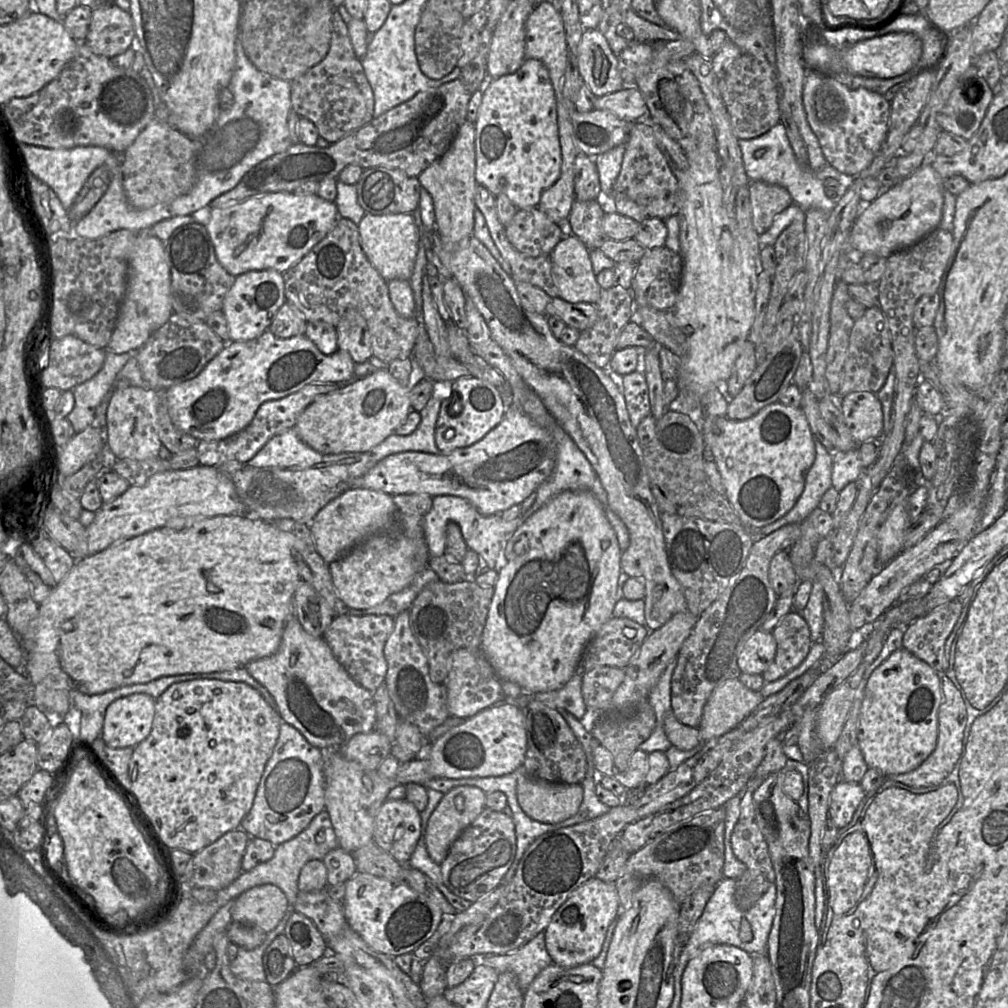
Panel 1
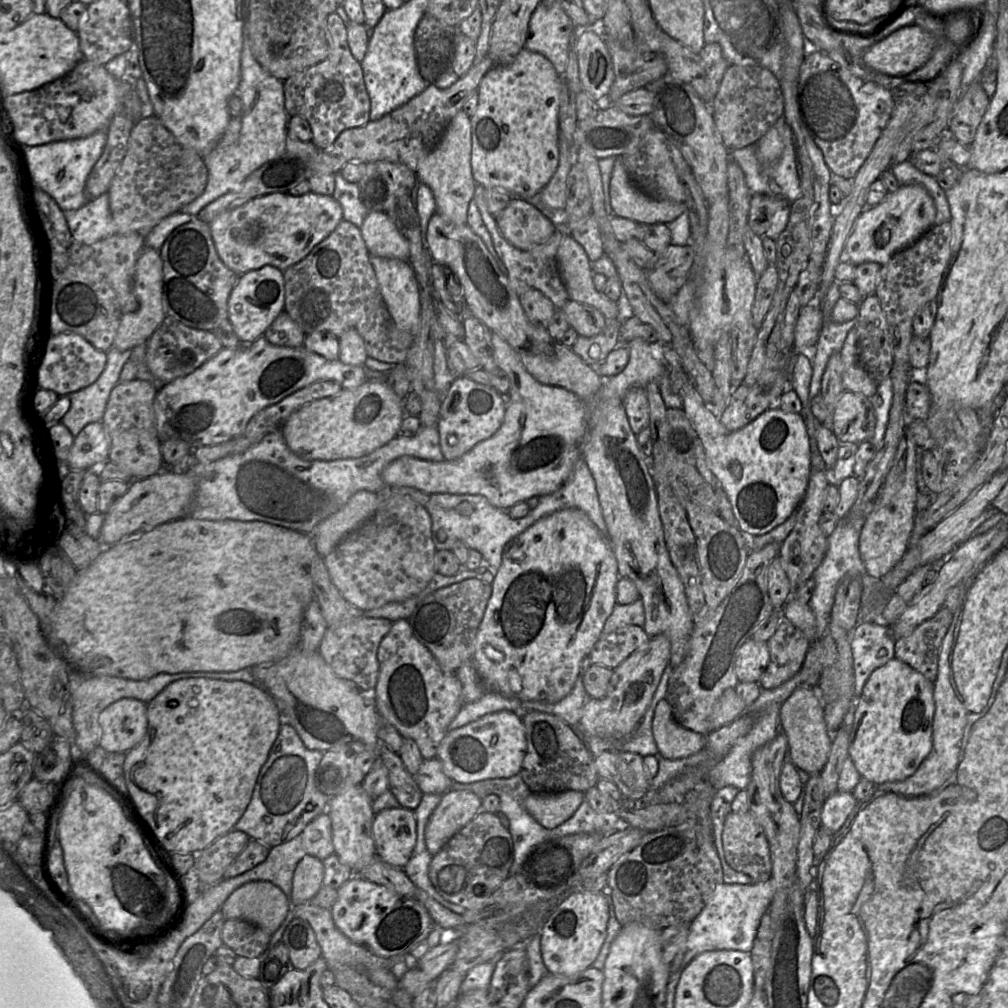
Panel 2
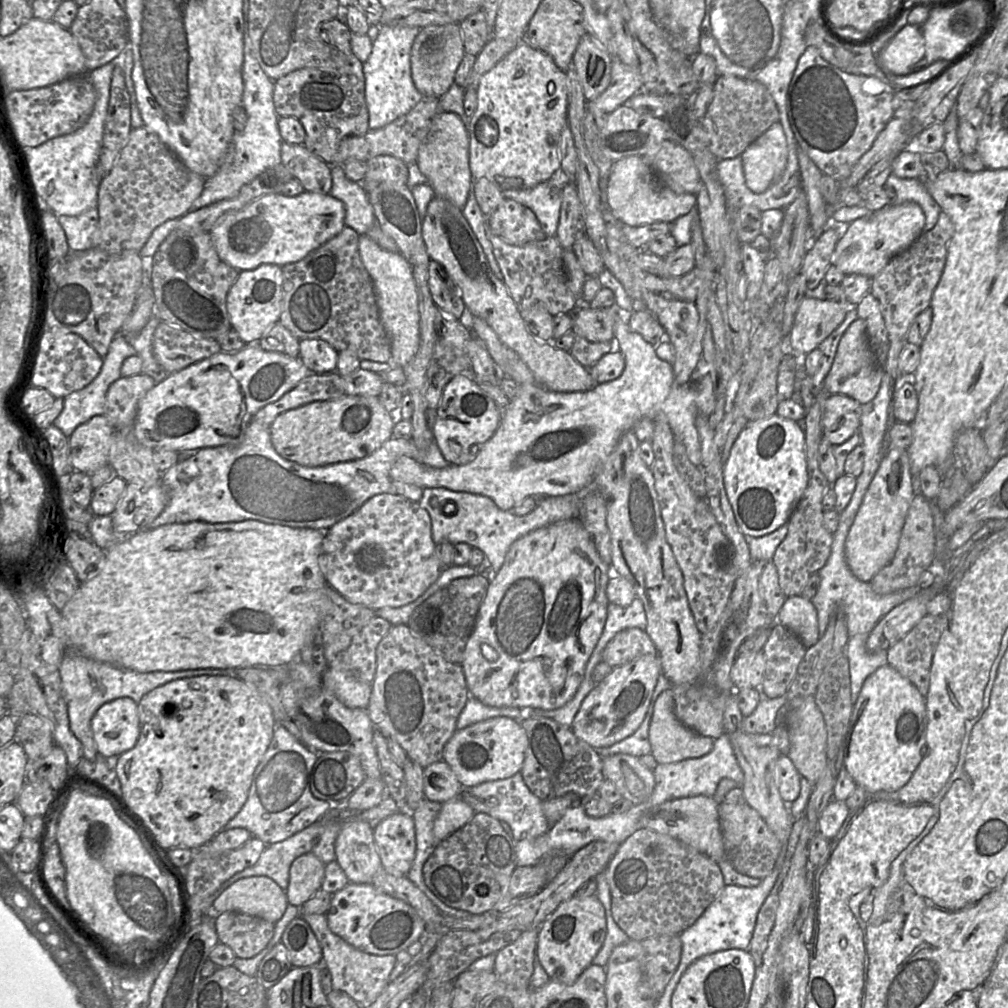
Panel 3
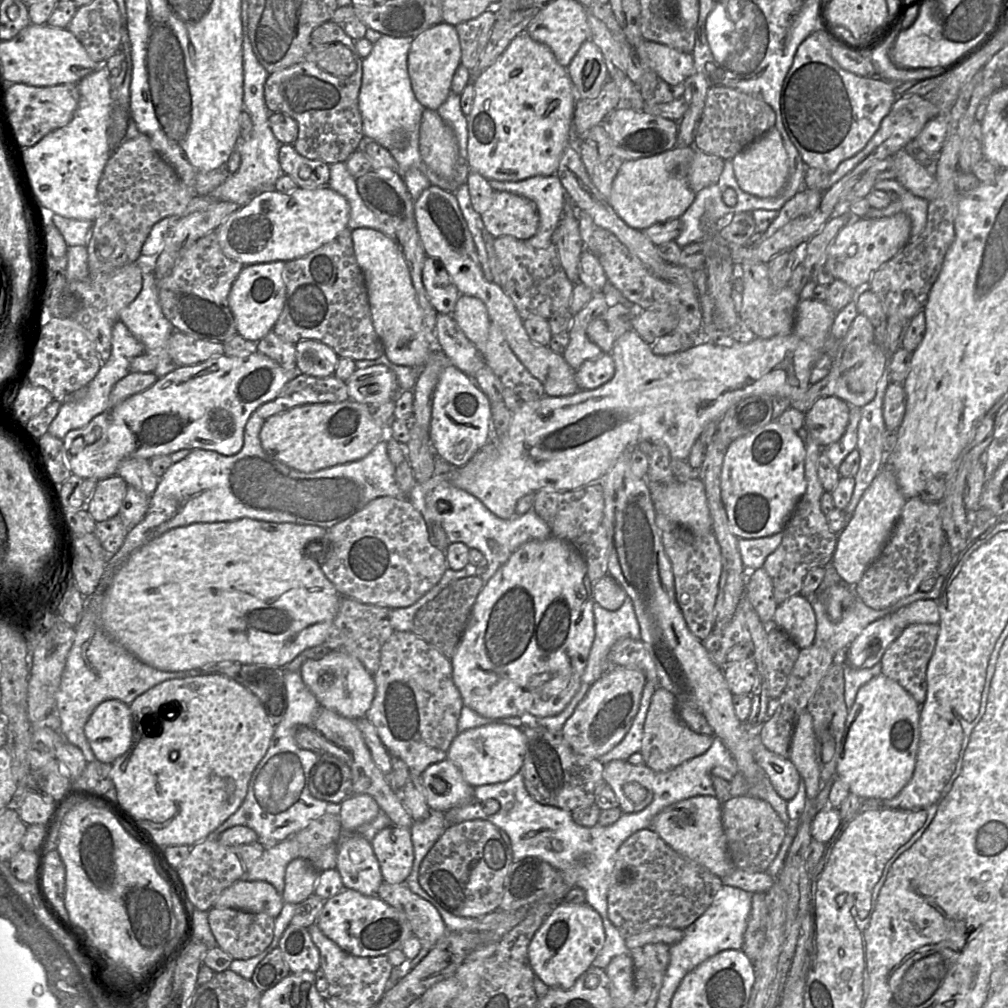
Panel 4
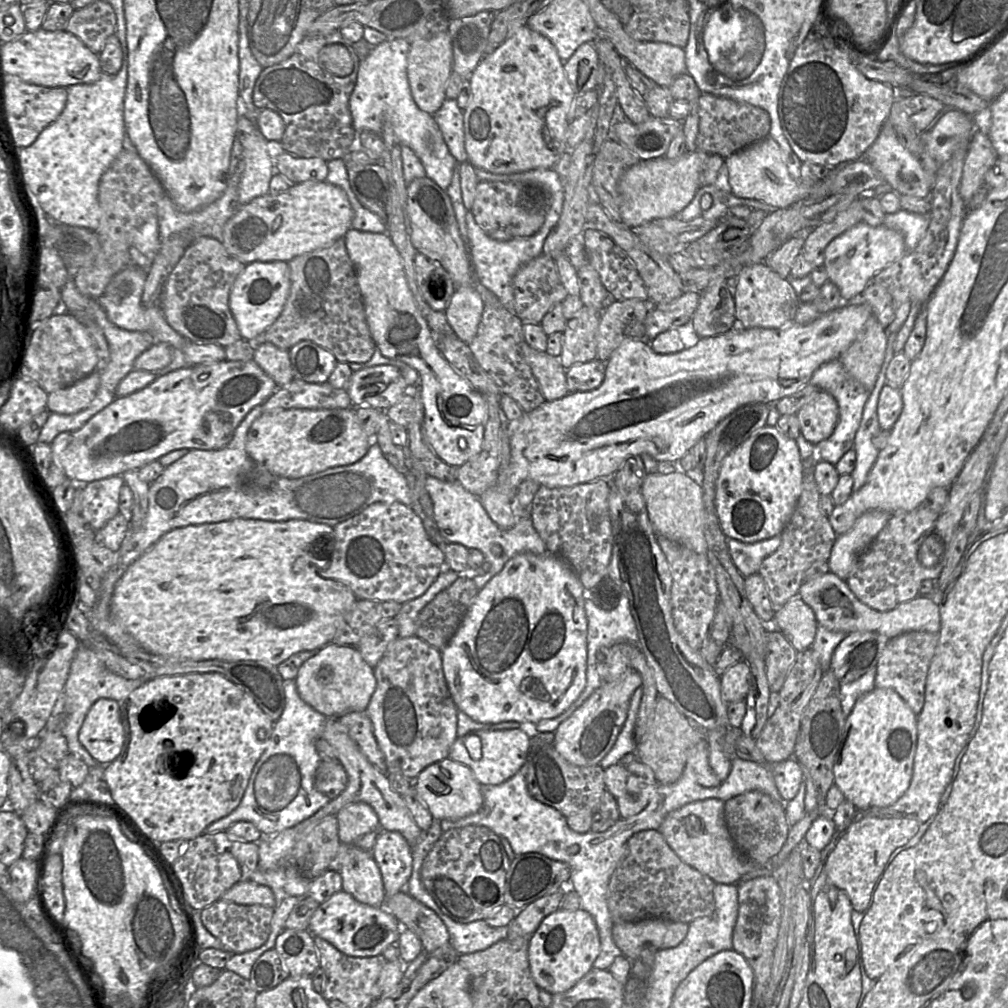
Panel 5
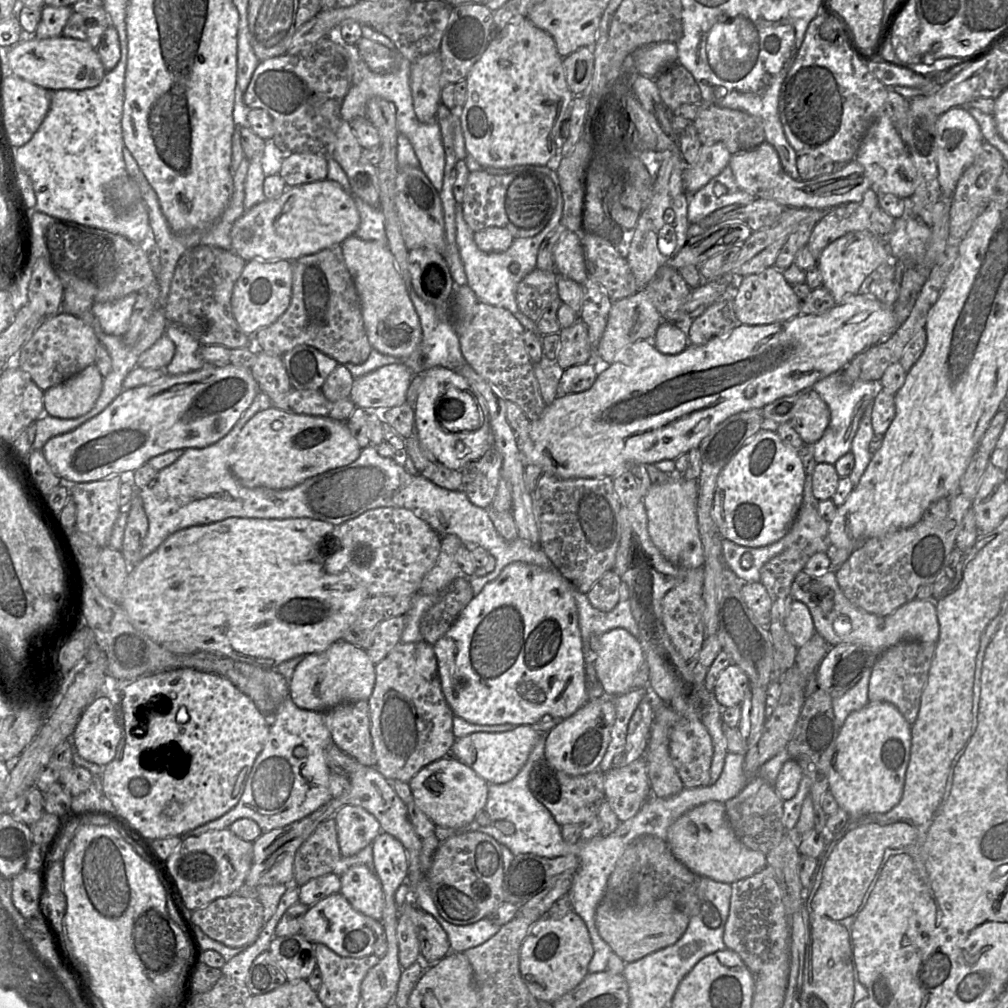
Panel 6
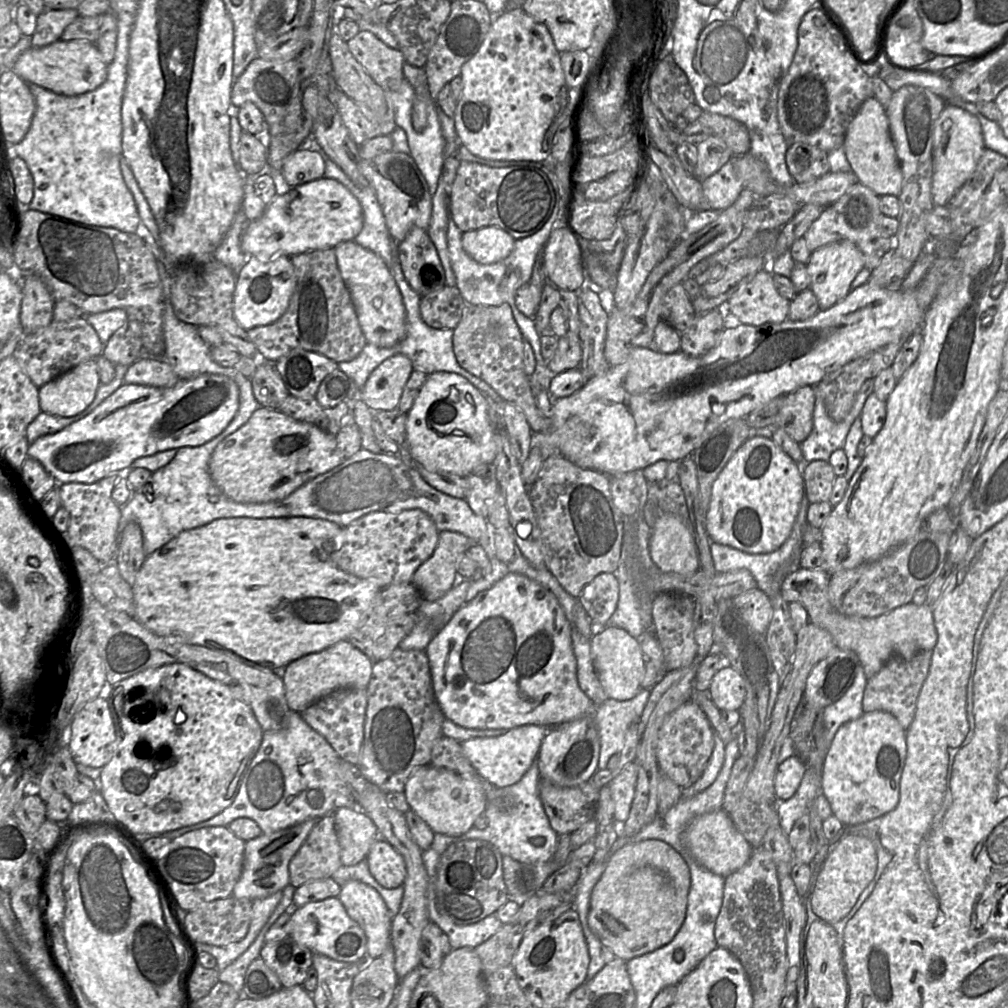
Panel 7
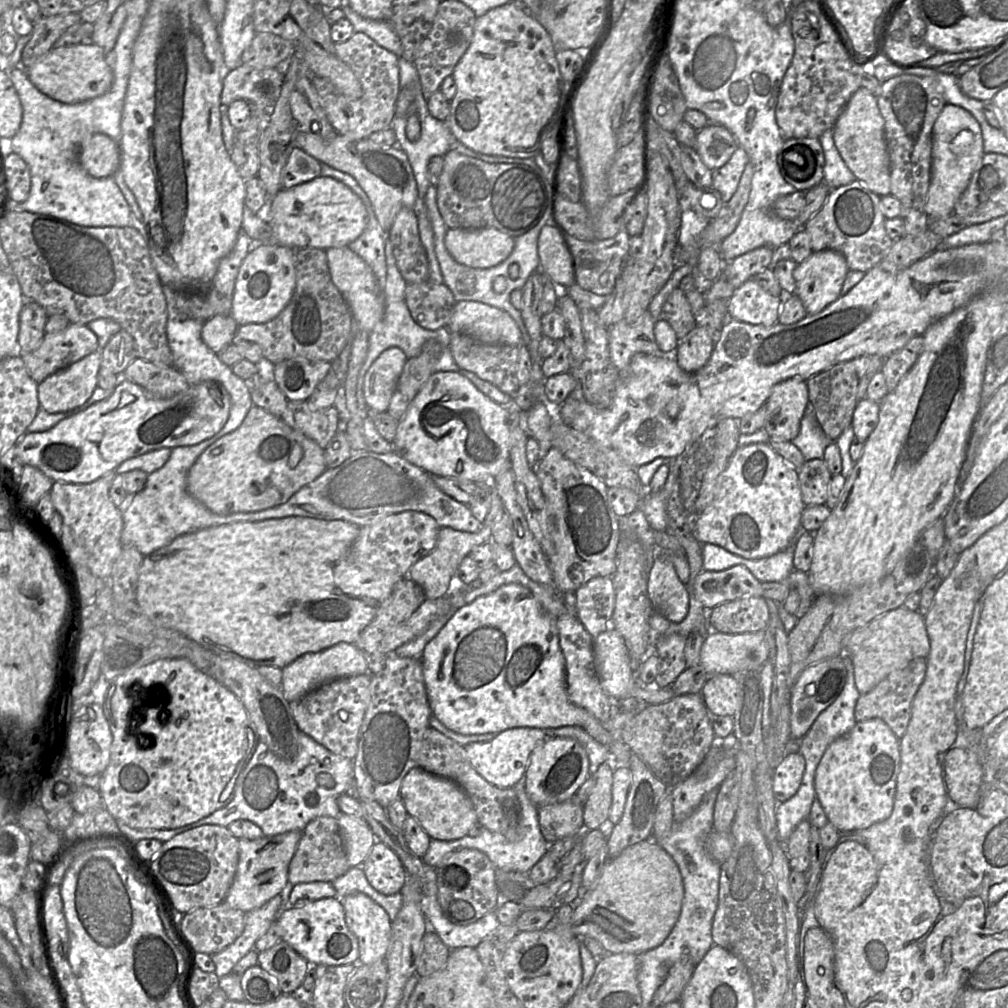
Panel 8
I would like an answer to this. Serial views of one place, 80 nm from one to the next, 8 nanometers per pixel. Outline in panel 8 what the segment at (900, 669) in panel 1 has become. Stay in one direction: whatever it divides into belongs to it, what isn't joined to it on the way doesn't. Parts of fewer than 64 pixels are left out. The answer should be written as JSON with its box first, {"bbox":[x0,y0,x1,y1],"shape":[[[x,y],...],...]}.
{"bbox":[814,719,900,832],"shape":[[[881,719],[856,722],[845,735],[833,741],[826,749],[814,778],[816,799],[819,800],[828,821],[841,832],[866,829],[889,818],[894,806],[896,781],[900,771],[900,740]]]}

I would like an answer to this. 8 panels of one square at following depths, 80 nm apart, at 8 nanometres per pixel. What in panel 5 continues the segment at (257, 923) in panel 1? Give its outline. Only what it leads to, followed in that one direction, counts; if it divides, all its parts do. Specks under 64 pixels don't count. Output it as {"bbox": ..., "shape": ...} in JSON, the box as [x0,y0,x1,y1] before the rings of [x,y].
{"bbox":[220,881,276,909],"shape":[[[242,881],[228,889],[220,898],[241,905],[259,904],[275,909],[276,902],[272,890],[254,881]]]}

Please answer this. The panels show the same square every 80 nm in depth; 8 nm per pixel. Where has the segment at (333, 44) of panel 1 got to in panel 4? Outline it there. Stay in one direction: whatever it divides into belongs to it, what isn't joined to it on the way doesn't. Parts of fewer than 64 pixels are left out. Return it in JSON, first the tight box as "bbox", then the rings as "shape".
{"bbox":[264,21,365,165],"shape":[[[333,21],[324,22],[311,33],[311,43],[314,47],[327,47],[336,42],[344,44],[354,55],[356,69],[350,76],[337,77],[321,69],[315,63],[305,61],[269,74],[264,87],[264,98],[268,109],[271,112],[287,114],[298,124],[298,137],[293,144],[295,150],[308,159],[321,160],[328,165],[346,162],[347,159],[360,148],[360,143],[365,137],[363,133],[362,116],[359,110],[363,59],[356,51],[355,40],[346,34],[343,25]]]}

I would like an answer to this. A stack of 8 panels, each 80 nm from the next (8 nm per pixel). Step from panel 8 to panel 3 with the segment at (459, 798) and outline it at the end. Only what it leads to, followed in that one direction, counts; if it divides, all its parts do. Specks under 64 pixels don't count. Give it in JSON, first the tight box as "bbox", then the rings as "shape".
{"bbox":[424,760,463,803],"shape":[[[439,760],[424,768],[424,798],[444,803],[455,797],[460,797],[463,789],[456,774],[444,760]]]}

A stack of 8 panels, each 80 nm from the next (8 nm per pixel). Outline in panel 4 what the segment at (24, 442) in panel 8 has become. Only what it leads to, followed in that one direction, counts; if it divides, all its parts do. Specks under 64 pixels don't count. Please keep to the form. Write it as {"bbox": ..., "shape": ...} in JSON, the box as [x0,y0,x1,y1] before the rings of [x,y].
{"bbox":[62,351,297,479],"shape":[[[255,351],[246,357],[215,356],[202,363],[176,367],[148,389],[132,395],[119,405],[95,416],[86,426],[70,430],[62,439],[64,459],[72,474],[83,479],[103,479],[117,475],[119,464],[127,458],[150,459],[170,455],[181,449],[202,449],[230,456],[238,453],[244,441],[244,428],[261,405],[275,399],[297,371],[287,371],[275,361]]]}

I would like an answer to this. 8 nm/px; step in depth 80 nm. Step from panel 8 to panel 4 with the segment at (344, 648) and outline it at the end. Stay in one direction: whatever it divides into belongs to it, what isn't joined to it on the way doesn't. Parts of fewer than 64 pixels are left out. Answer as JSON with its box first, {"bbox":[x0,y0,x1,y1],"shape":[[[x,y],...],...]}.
{"bbox":[299,650,376,719],"shape":[[[330,650],[318,660],[308,659],[299,670],[306,687],[322,708],[334,711],[349,719],[366,717],[376,691],[374,675],[355,657],[341,651]]]}

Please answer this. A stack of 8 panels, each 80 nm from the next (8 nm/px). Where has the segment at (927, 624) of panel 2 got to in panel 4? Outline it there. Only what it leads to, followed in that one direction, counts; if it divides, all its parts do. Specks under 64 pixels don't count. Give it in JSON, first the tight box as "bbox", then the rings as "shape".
{"bbox":[880,624,939,705],"shape":[[[939,624],[908,625],[901,635],[888,647],[880,661],[881,673],[902,686],[919,705],[926,701],[926,673],[934,653],[939,629]]]}

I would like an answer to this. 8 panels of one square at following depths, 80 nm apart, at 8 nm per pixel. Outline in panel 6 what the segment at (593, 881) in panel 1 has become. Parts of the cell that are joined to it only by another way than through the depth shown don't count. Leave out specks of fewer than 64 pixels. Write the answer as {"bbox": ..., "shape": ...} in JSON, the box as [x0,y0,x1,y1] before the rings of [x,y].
{"bbox":[519,912,593,1004],"shape":[[[569,912],[557,920],[544,916],[535,922],[523,941],[519,961],[520,974],[538,1001],[553,1004],[587,976],[593,953],[588,929],[577,913]]]}

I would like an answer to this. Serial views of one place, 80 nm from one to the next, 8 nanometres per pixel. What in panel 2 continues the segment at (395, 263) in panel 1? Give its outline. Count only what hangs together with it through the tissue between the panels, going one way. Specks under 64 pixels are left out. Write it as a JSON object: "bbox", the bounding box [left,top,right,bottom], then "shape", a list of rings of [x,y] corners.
{"bbox":[360,212,409,261],"shape":[[[369,212],[360,232],[370,256],[408,261],[409,243],[385,212]]]}

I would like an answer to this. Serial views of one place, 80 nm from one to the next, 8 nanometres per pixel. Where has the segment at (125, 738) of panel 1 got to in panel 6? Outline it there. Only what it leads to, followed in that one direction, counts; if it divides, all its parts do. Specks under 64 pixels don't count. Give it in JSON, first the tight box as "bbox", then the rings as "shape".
{"bbox":[72,690,121,766],"shape":[[[112,690],[109,695],[98,696],[81,714],[72,734],[78,754],[85,760],[106,766],[116,756],[121,740]]]}

